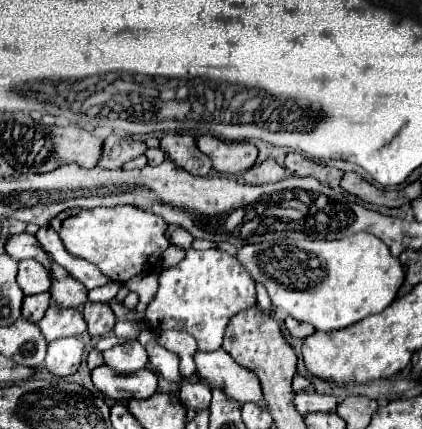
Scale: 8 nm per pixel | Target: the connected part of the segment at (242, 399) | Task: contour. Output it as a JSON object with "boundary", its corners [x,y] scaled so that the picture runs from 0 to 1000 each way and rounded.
{"boundary":[[[512,814],[498,823],[464,818],[460,841],[464,841],[469,869],[507,902],[521,902],[540,921],[540,930],[569,944],[607,939],[611,949],[626,949],[626,958],[635,958],[635,944],[626,944],[626,916],[607,874],[583,855],[569,855],[531,814]]]}

